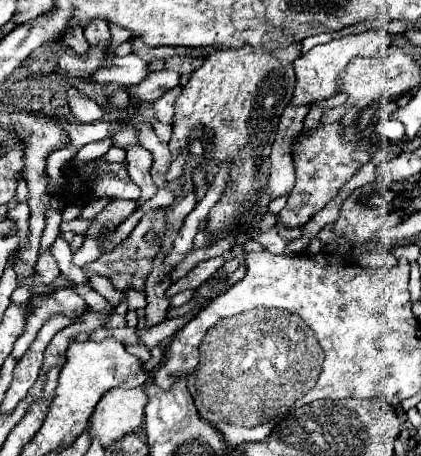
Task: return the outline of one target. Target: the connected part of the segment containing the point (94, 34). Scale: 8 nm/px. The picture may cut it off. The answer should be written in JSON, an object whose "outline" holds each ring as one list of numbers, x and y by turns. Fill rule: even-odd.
{"outline":[[98,19,92,25,86,25,84,35,86,35,86,39,88,39,90,45,98,45,98,41,102,41,102,45,108,47,110,39,112,39,108,25,104,21,98,21]]}

